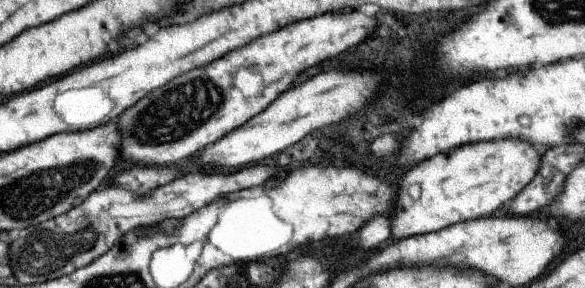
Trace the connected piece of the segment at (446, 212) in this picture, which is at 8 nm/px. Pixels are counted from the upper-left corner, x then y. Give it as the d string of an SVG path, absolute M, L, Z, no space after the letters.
M504 137L504 139L470 143L454 149L452 155L448 151L442 155L434 155L424 163L418 163L418 167L412 167L406 175L402 175L402 181L398 185L396 203L392 207L392 219L390 219L390 237L400 239L410 235L424 235L458 222L498 214L516 193L520 193L524 186L532 181L532 177L540 167L540 157L542 153L536 153L536 149L530 143Z

